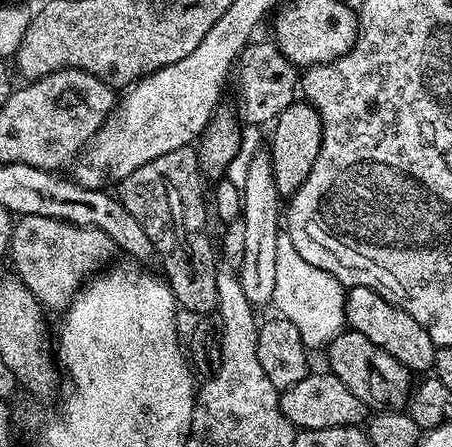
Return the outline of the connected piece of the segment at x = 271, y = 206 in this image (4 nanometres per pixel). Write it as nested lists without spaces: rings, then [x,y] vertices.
[[[271,152],[256,153],[248,161],[242,180],[244,207],[242,220],[246,235],[246,251],[238,267],[242,291],[253,307],[268,305],[274,295],[274,271],[278,263],[278,239],[282,236],[282,198],[274,183]]]

